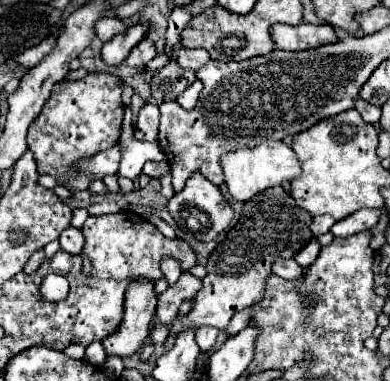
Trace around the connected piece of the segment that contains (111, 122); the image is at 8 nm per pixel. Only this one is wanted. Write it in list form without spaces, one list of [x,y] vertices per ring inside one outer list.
[[[87,73],[79,81],[55,83],[39,117],[29,125],[27,145],[37,161],[39,175],[57,177],[67,189],[83,191],[94,179],[75,171],[75,161],[111,149],[121,135],[123,79],[111,73]]]

